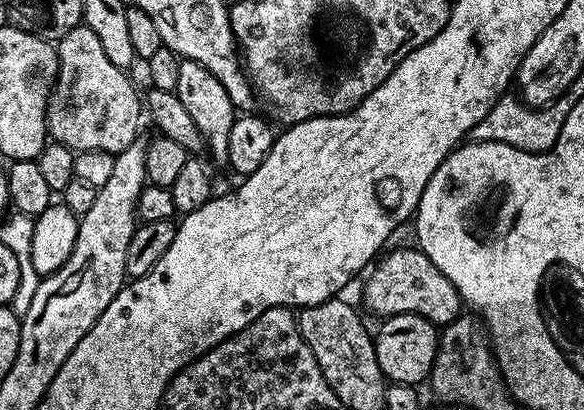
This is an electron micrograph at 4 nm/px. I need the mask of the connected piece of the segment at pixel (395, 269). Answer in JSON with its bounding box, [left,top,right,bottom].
[363,246,465,326]

